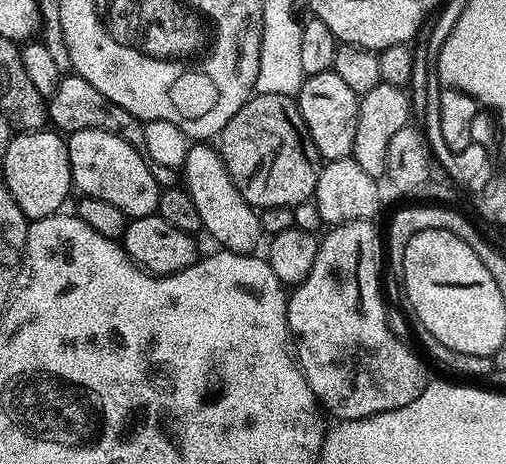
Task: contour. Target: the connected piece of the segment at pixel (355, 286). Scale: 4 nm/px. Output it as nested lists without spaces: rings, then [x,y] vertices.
[[[372,221],[367,222],[345,222],[342,226],[334,226],[328,232],[326,238],[320,239],[317,255],[315,256],[315,264],[311,264],[311,272],[302,282],[292,287],[291,293],[288,295],[287,301],[287,324],[291,335],[292,345],[295,347],[295,357],[298,366],[301,367],[303,376],[307,380],[307,384],[311,388],[311,392],[315,395],[318,403],[330,415],[334,414],[334,419],[348,420],[351,418],[370,418],[372,414],[382,414],[388,410],[395,408],[403,408],[407,404],[411,404],[411,400],[415,400],[415,396],[419,396],[423,392],[423,388],[427,384],[425,378],[425,366],[393,335],[393,330],[389,327],[389,322],[385,319],[385,302],[383,297],[383,286],[381,290],[381,258],[383,262],[383,238],[377,235],[377,230],[373,227]]]

